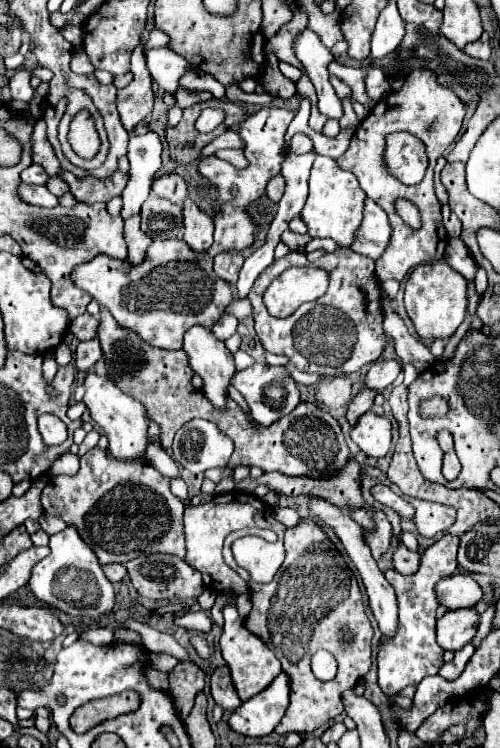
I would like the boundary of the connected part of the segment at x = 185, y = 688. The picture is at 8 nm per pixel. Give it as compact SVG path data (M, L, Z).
M179 662L169 673L169 693L175 699L175 707L185 719L193 709L195 695L203 689L205 673L193 662Z

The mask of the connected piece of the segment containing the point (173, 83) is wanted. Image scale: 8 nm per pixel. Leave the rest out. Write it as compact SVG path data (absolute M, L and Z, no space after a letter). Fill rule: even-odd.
M159 47L159 49L147 49L147 69L157 81L161 89L175 91L179 87L179 79L191 69L191 65L181 57L179 53L173 53L169 47Z

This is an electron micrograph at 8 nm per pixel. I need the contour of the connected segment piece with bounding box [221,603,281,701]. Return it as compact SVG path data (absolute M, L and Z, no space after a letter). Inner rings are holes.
M227 603L223 607L223 617L225 617L225 627L221 635L221 653L231 669L233 683L237 687L241 701L247 701L257 693L261 693L277 677L277 673L281 673L281 663L277 661L275 653L265 645L265 641L243 625L243 619L239 617L235 603Z

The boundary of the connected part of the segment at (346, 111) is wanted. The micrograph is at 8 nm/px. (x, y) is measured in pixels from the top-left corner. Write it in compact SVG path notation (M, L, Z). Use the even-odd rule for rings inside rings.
M349 97L343 99L343 117L339 119L339 123L341 123L343 129L345 129L345 127L355 129L355 127L359 125L359 121L357 121L357 117L355 117L355 111L353 111L353 101L351 101Z

